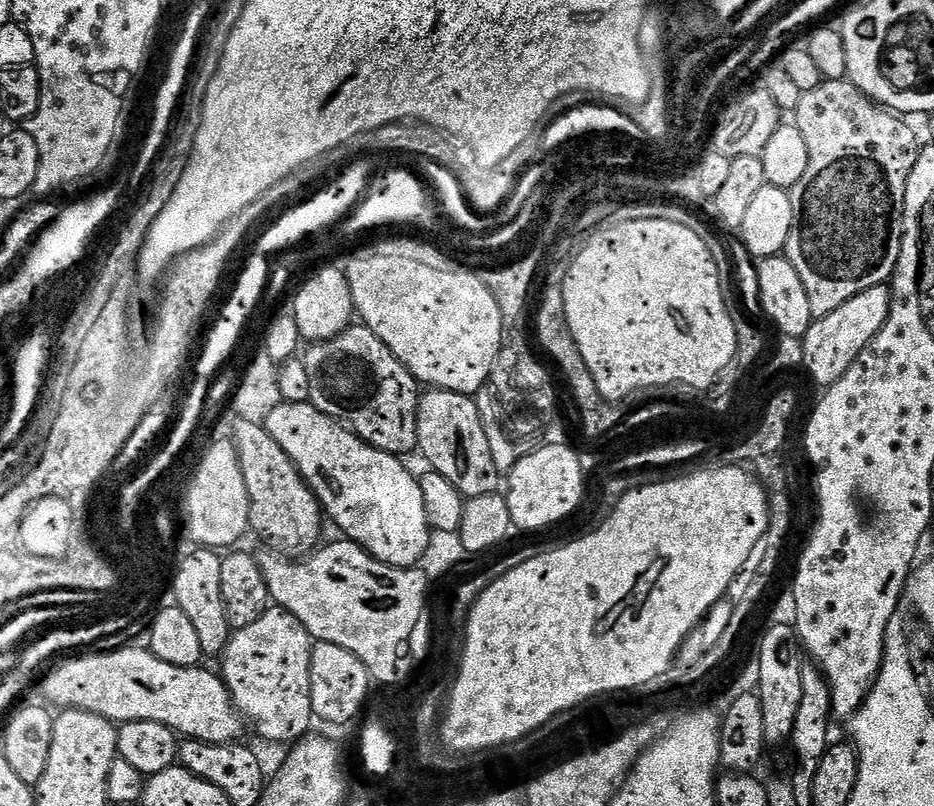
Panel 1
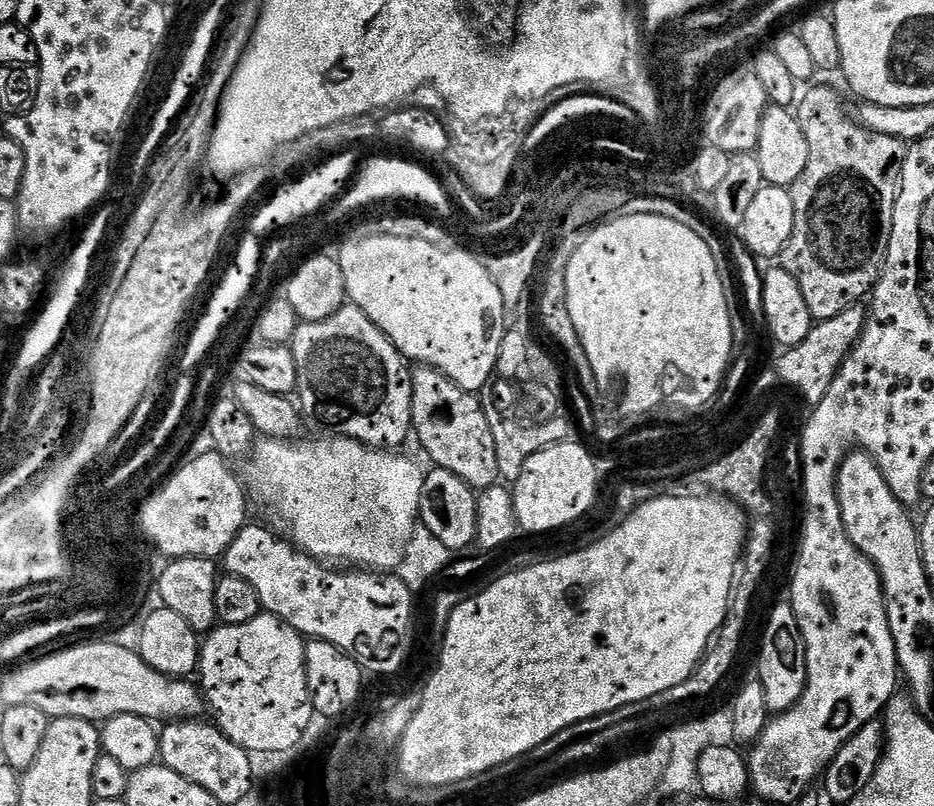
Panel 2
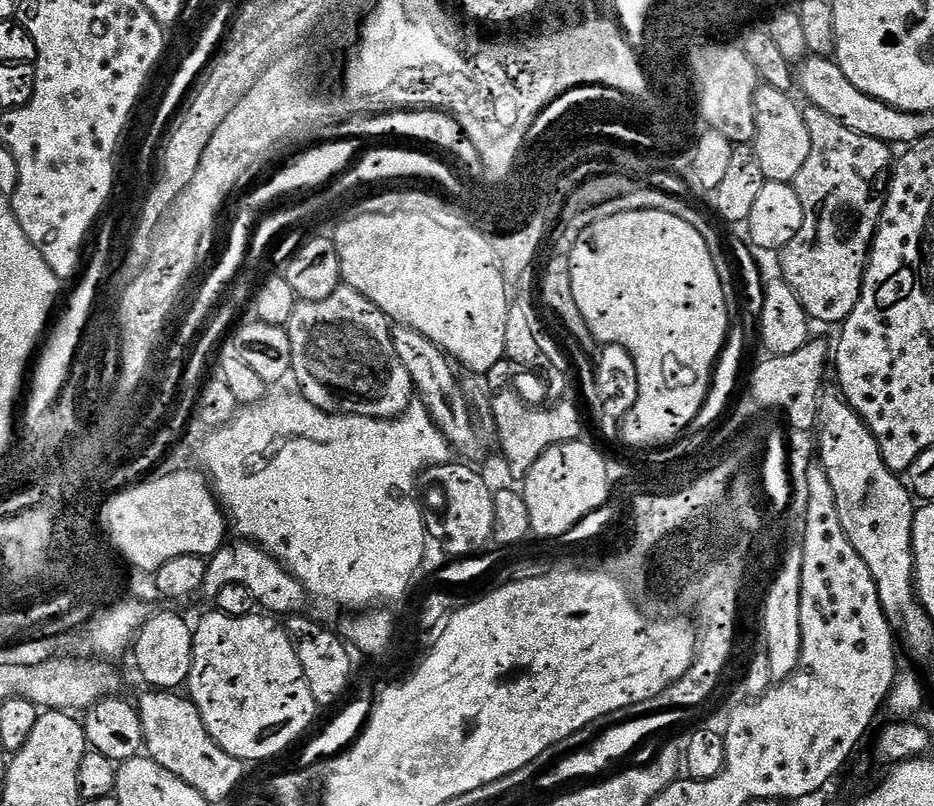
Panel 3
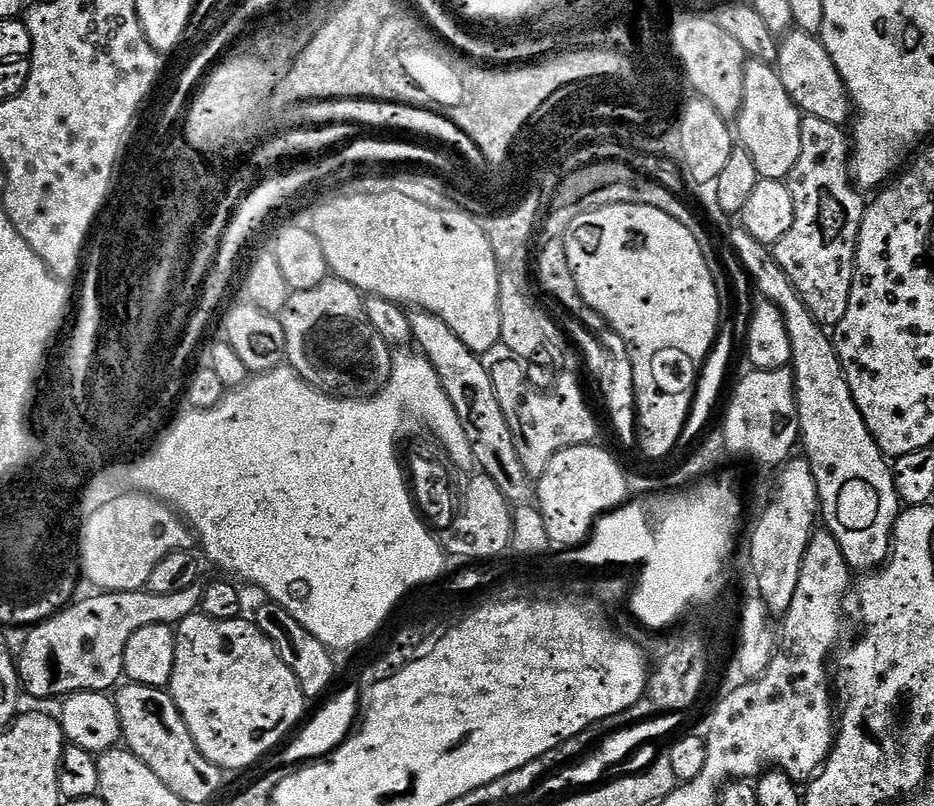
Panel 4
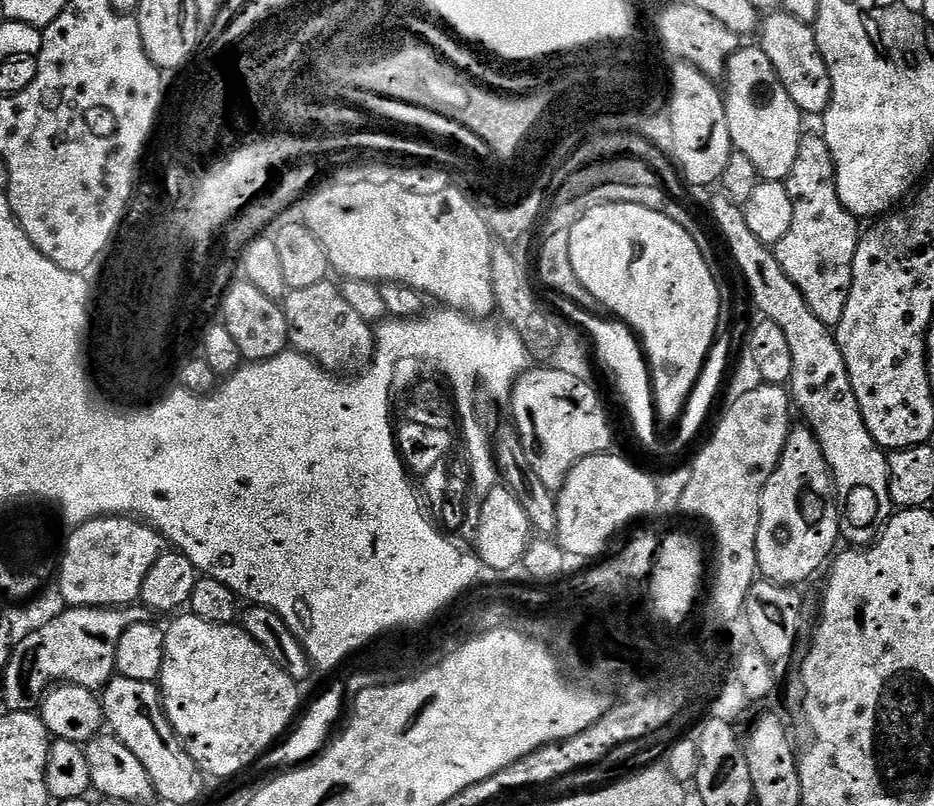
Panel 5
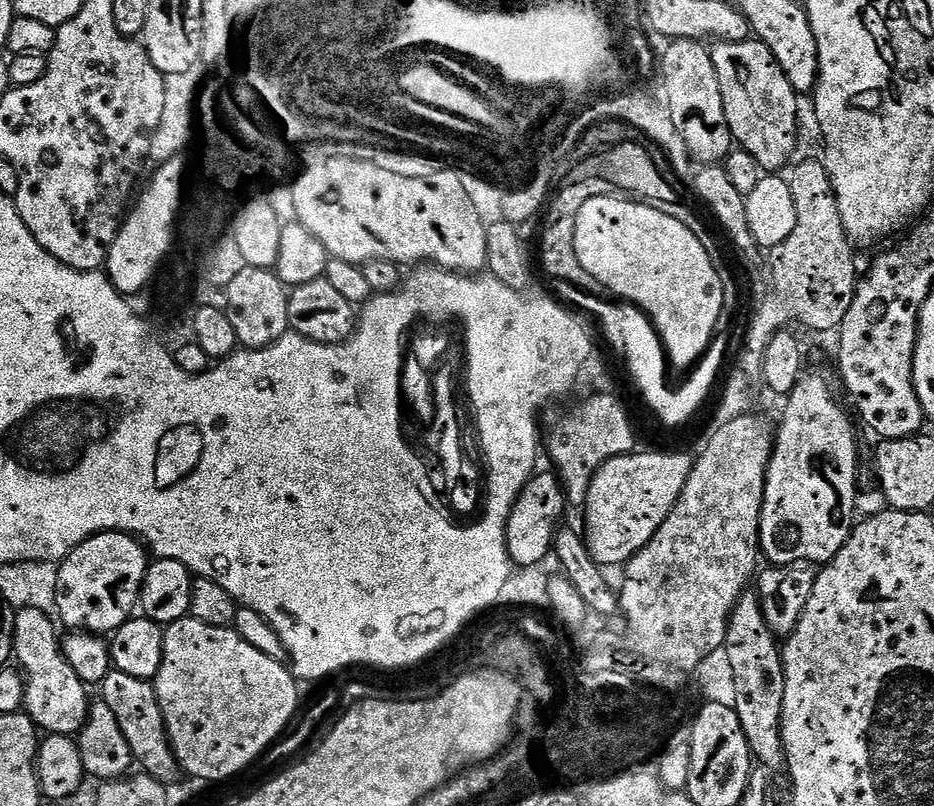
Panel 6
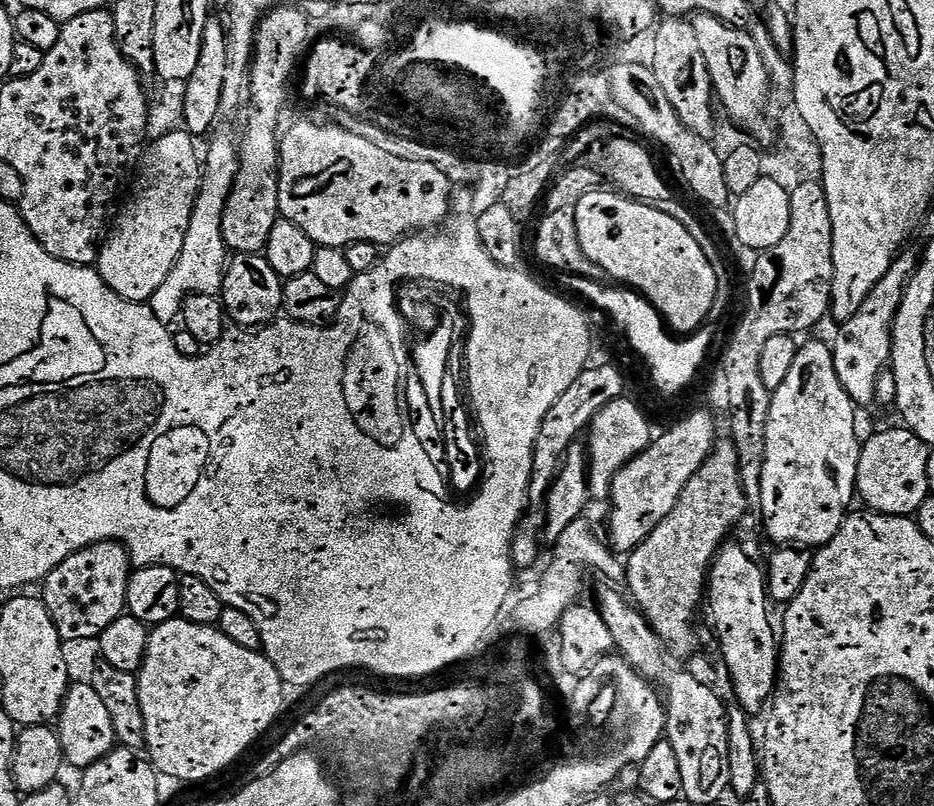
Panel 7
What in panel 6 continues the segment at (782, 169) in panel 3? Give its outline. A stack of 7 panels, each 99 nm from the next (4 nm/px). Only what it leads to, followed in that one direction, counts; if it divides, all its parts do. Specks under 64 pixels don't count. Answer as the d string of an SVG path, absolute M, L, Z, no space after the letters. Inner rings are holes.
M718 40L711 45L712 61L718 74L718 86L722 92L722 106L726 110L726 122L732 131L732 139L746 149L760 163L761 169L780 170L796 148L796 100L798 94L790 86L782 66L770 54L761 40Z

